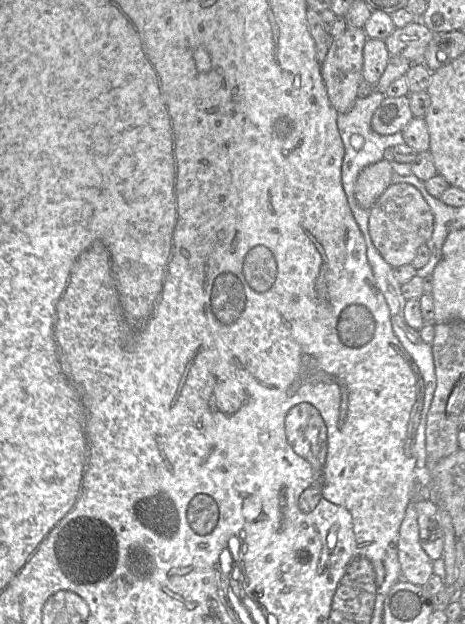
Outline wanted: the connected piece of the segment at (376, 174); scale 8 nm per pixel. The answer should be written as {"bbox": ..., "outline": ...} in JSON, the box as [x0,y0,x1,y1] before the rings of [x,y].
{"bbox":[355,160,393,209],"outline":[[[381,160],[366,166],[358,175],[355,198],[363,209],[371,209],[384,191],[391,185],[393,169],[390,162]]]}

